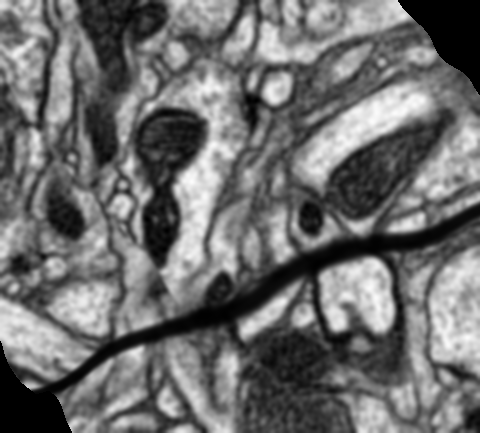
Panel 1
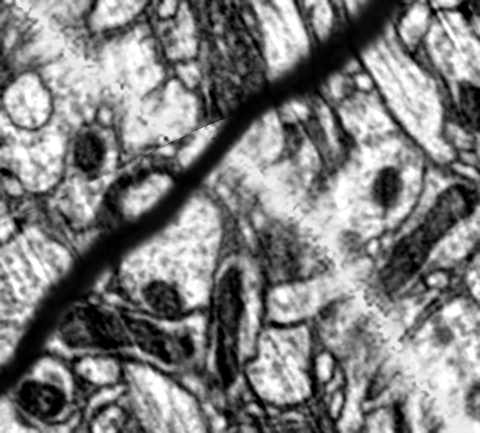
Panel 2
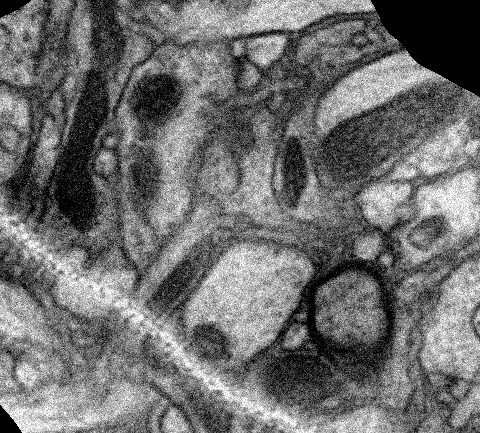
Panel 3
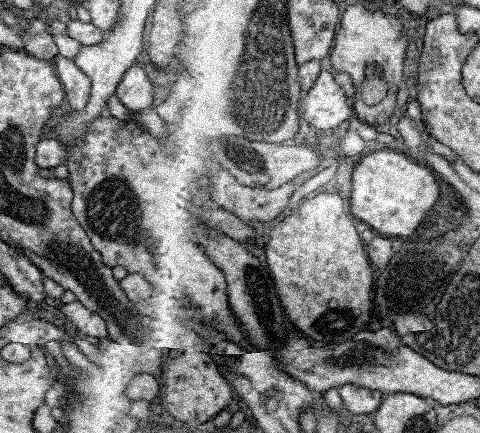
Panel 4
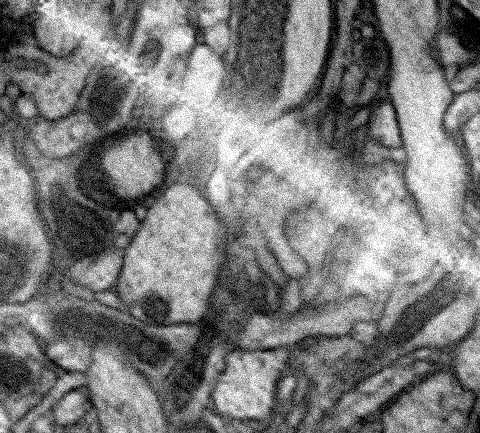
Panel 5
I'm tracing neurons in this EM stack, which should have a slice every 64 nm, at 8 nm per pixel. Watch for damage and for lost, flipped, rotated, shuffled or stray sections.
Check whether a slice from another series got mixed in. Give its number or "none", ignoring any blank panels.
none

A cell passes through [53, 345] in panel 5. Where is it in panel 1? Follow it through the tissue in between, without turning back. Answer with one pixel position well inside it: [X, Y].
[166, 402]

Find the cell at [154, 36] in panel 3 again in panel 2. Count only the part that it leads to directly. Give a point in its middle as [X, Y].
[469, 173]

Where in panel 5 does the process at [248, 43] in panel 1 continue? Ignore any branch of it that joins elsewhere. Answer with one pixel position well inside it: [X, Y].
[469, 104]

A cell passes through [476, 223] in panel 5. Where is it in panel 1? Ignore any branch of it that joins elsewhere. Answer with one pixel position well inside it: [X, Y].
[176, 55]

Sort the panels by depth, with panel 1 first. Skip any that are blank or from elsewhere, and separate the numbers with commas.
1, 4, 3, 2, 5

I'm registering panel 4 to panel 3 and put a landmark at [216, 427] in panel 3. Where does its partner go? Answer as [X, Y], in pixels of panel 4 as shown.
[382, 366]

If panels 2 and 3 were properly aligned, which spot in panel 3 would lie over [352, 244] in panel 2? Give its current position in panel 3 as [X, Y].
[126, 151]

